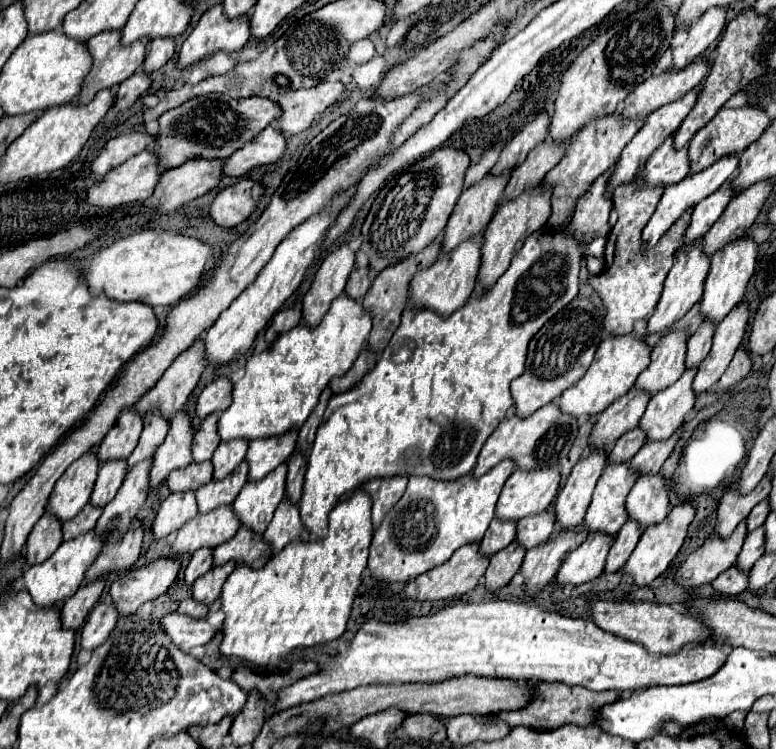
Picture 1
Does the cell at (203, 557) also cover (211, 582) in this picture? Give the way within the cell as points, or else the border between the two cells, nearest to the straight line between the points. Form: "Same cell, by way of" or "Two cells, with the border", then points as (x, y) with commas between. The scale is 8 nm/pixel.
Two cells, with the border (191, 586), (197, 580), (199, 580), (200, 577), (203, 577), (213, 566)

